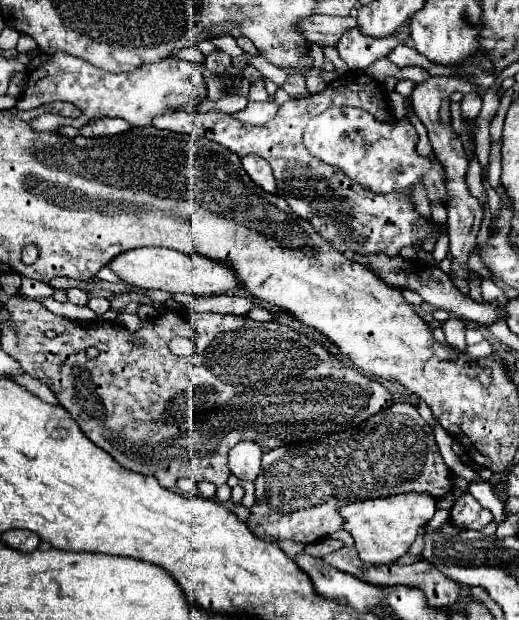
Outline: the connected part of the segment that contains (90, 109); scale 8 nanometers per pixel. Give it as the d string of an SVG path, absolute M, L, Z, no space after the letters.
M57 52L49 58L47 64L39 66L29 74L25 96L23 100L17 100L17 108L33 110L41 104L61 100L71 102L81 110L81 116L73 118L75 128L81 128L83 124L87 124L91 118L97 116L123 118L131 126L149 126L155 116L185 106L195 98L205 98L207 88L203 76L199 76L201 70L203 68L197 70L193 64L185 60L165 58L161 62L143 64L125 74L113 74L65 52Z

